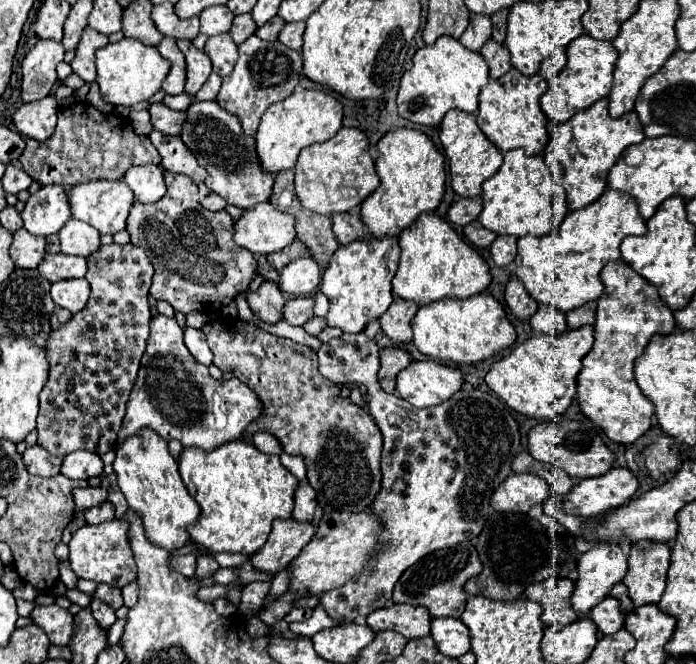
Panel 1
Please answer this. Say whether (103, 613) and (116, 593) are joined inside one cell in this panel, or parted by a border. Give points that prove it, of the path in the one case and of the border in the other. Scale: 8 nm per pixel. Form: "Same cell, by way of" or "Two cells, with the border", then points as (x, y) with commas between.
Two cells, with the border (93, 597), (98, 597), (100, 598), (100, 600), (107, 602), (108, 606), (111, 606), (116, 611)

